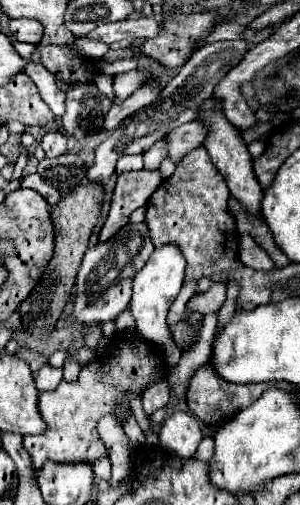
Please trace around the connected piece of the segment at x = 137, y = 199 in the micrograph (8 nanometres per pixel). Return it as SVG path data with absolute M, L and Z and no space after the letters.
M132 171L132 173L122 173L118 177L114 197L112 197L112 207L108 213L108 219L100 231L100 243L108 241L120 227L128 223L128 217L134 209L146 205L150 195L158 189L162 183L160 171Z

